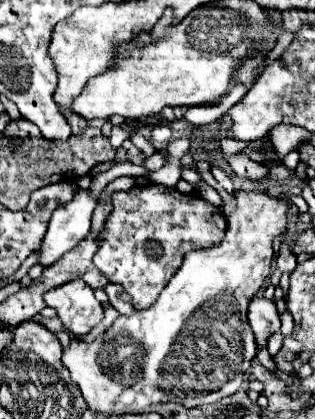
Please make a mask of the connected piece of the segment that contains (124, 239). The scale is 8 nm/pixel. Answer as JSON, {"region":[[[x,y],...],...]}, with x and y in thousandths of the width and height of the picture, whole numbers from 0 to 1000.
{"region":[[[483,437],[432,442],[413,456],[362,456],[356,480],[362,499],[324,542],[298,632],[349,675],[394,685],[432,737],[476,733],[502,714],[597,599],[686,589],[711,570],[717,518],[705,499],[629,465],[584,465],[565,451]]]}

